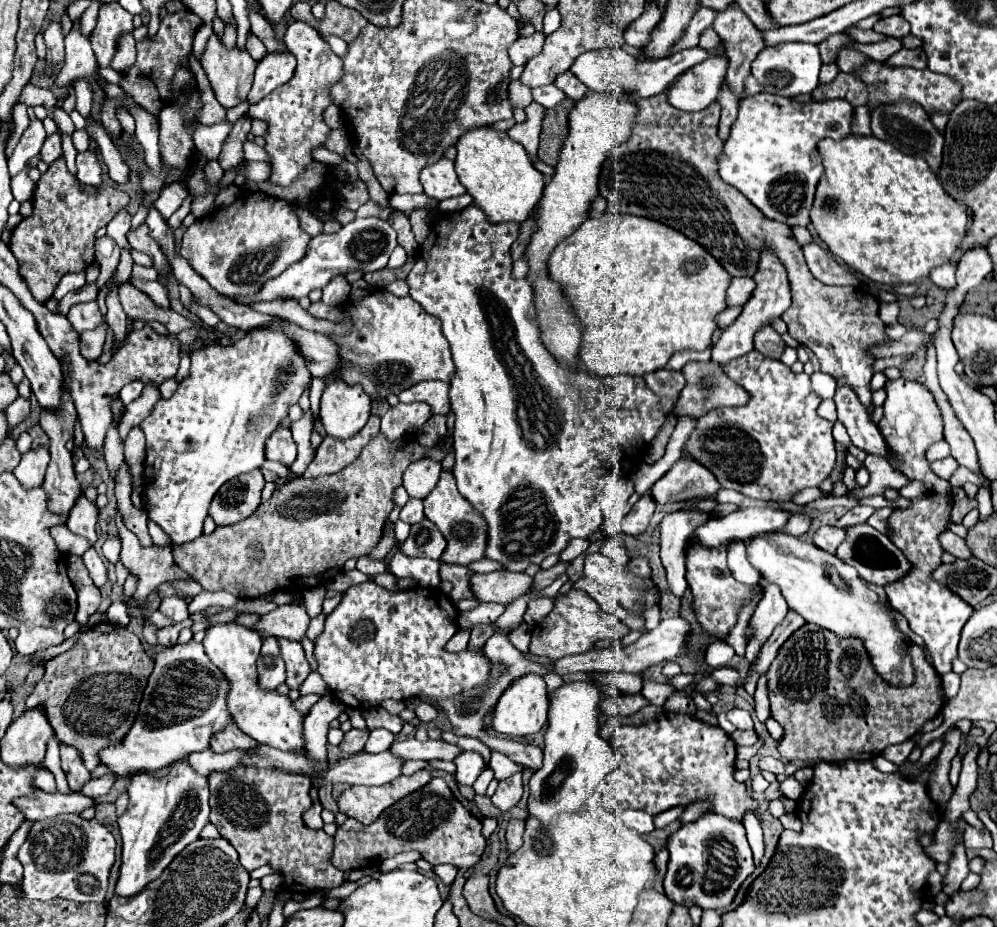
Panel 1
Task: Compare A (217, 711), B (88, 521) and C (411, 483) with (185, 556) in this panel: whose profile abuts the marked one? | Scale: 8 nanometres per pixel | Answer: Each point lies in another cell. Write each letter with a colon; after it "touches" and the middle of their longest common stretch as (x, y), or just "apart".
A: apart
B: apart
C: touches (415, 462)

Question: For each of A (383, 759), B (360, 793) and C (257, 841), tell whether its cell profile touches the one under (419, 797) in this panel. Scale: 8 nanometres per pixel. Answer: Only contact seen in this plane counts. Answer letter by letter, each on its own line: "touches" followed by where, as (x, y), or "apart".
A: apart
B: touches (389, 806)
C: touches (331, 862)

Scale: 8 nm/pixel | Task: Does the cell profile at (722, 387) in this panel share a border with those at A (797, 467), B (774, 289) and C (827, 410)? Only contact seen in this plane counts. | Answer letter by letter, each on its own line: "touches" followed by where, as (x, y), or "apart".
A: touches (729, 406)
B: touches (716, 364)
C: apart

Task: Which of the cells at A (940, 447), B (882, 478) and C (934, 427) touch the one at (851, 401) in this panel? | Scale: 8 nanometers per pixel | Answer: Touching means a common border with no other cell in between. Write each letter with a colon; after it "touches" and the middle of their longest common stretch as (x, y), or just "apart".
A: apart
B: touches (878, 456)
C: touches (883, 440)

